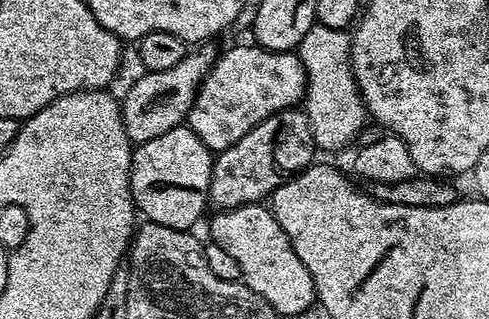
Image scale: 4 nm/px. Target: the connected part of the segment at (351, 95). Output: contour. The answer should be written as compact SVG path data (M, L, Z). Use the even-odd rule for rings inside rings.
M315 24L312 26L310 31L306 31L306 39L302 39L302 43L300 44L300 48L298 50L298 56L301 63L304 65L304 70L308 72L308 87L306 90L306 112L308 118L310 119L310 123L312 124L312 134L314 135L314 139L316 140L317 150L323 151L324 149L328 153L332 153L335 149L344 149L348 144L351 143L352 140L355 139L356 136L360 133L360 128L363 127L364 121L366 122L366 110L364 108L364 99L360 94L360 88L358 87L358 83L354 79L354 71L352 70L352 39L351 36L345 30L335 29L334 27L326 27L322 24Z

